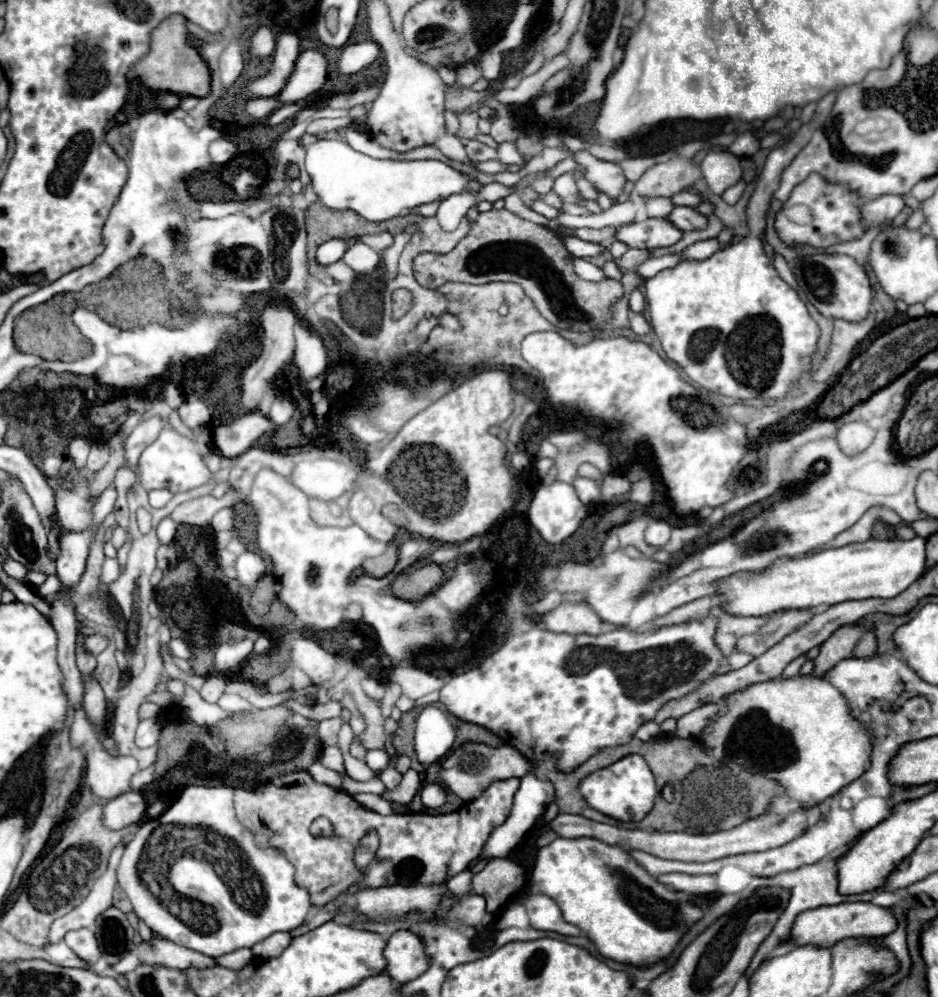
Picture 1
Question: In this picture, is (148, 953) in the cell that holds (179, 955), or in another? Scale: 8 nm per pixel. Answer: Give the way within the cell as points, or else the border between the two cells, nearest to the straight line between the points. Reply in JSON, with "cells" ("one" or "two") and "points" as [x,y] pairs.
{"cells":"one","points":[[163,954]]}

